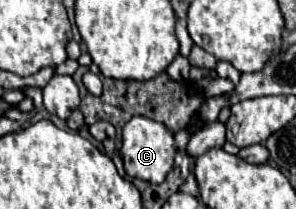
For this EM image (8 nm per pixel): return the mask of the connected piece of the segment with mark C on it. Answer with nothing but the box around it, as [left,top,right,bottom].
[121,116,175,184]

